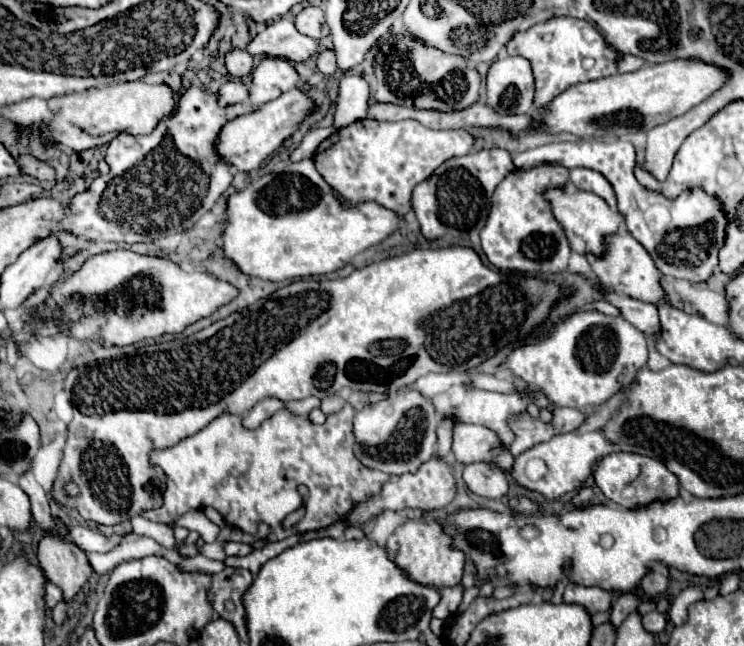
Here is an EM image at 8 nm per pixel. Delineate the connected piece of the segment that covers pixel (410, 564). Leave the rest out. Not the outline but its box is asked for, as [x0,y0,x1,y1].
[386,522,464,588]

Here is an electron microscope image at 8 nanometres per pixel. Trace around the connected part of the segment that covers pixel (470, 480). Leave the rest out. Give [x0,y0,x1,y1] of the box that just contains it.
[464,462,510,498]

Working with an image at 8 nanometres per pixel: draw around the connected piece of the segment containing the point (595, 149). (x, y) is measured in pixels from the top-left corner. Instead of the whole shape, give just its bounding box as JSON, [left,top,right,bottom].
[514,140,726,282]

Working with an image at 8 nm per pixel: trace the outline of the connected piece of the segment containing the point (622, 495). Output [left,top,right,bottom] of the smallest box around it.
[594,452,680,508]

